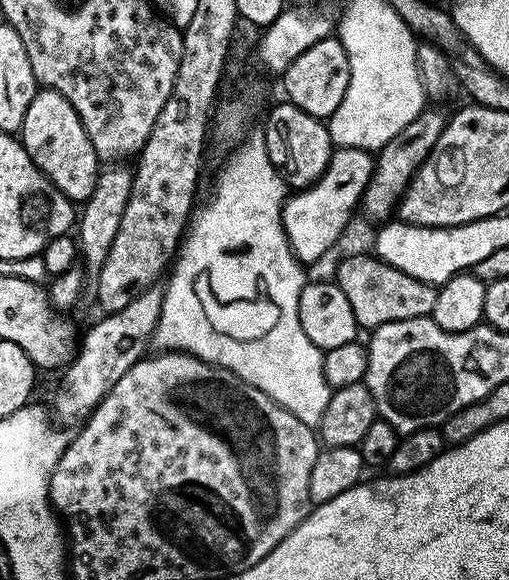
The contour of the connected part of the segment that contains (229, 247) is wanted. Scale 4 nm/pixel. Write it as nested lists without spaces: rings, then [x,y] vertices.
[[[257,128],[257,131],[255,130],[240,145],[228,151],[229,159],[221,166],[221,175],[218,176],[217,183],[213,186],[213,195],[210,196],[209,203],[202,210],[200,207],[192,215],[187,233],[179,247],[179,253],[176,255],[171,266],[171,273],[168,275],[170,278],[165,286],[163,312],[153,333],[152,345],[157,346],[156,349],[161,352],[192,354],[194,358],[209,362],[213,366],[221,366],[224,370],[230,370],[232,374],[239,376],[247,384],[259,388],[259,392],[263,392],[271,400],[275,400],[279,405],[285,407],[287,412],[291,412],[296,418],[303,420],[303,424],[317,428],[321,425],[321,417],[329,403],[331,387],[325,381],[323,352],[315,344],[311,344],[311,340],[307,340],[307,332],[303,332],[303,324],[299,324],[299,296],[305,287],[307,275],[305,275],[306,267],[293,255],[293,249],[289,247],[289,241],[285,238],[281,213],[285,207],[287,187],[281,179],[280,172],[275,168],[275,164],[271,164],[271,156],[267,156],[264,129]]]

